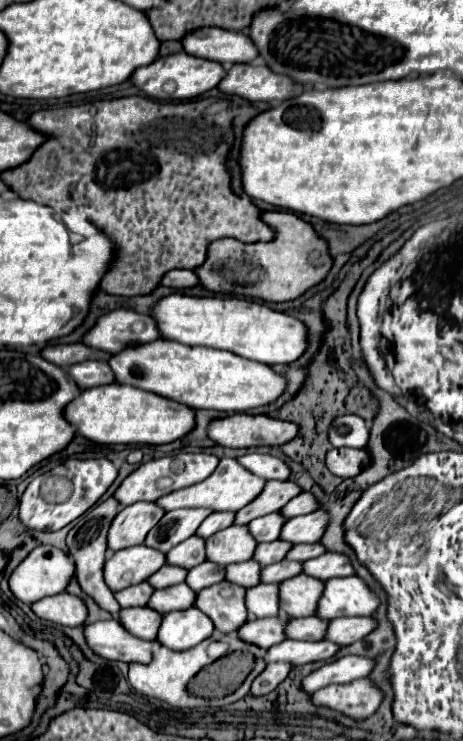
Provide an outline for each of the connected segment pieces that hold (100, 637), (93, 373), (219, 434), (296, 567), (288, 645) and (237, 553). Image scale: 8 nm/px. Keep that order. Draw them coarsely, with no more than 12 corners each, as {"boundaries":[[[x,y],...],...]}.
{"boundaries":[[[118,618],[86,626],[108,660],[150,664],[158,640],[130,634]],[[100,360],[68,368],[82,390],[116,382],[112,368]],[[232,414],[208,436],[228,448],[282,446],[298,424],[270,416]],[[280,560],[264,568],[262,582],[284,582],[302,572],[304,562]],[[284,640],[268,650],[268,662],[294,666],[328,660],[336,642]],[[232,526],[206,540],[210,562],[228,566],[254,556],[248,526]]]}

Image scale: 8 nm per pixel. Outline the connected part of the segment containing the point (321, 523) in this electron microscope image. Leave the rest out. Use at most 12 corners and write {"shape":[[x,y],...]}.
{"shape":[[326,510],[290,518],[282,540],[320,542],[330,516]]}

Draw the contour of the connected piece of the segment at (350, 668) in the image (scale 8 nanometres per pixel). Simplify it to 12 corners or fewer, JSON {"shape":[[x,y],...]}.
{"shape":[[344,656],[302,680],[312,694],[330,684],[344,684],[372,672],[376,660]]}

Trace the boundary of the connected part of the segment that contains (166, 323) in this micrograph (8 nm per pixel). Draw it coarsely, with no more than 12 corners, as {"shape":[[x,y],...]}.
{"shape":[[172,294],[168,340],[264,364],[296,362],[302,320],[244,298]]}

